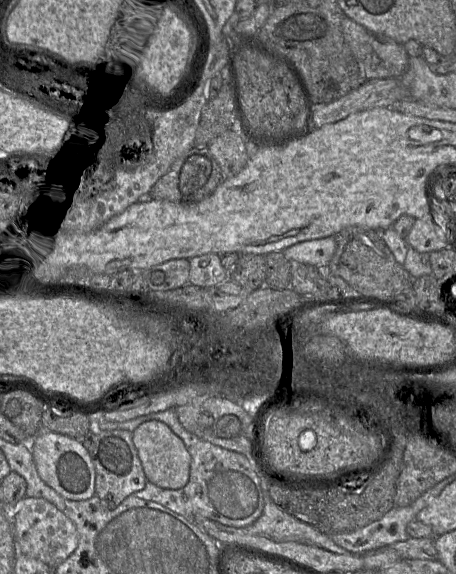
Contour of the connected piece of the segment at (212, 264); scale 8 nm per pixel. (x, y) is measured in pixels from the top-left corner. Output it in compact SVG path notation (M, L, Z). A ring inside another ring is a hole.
M211 253L192 257L189 260L189 284L210 288L228 279L228 270L220 262L218 254Z

